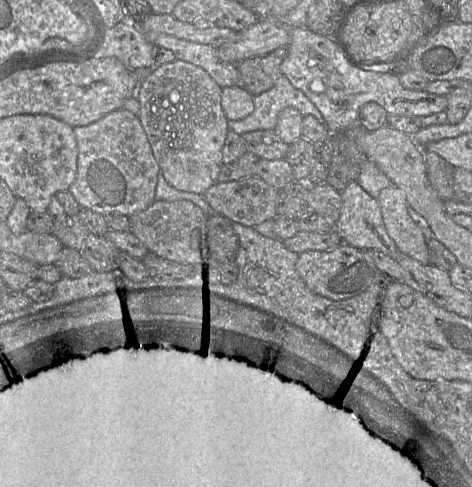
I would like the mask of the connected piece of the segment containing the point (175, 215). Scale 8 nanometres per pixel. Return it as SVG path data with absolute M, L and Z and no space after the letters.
M188 200L155 201L145 210L130 216L130 231L153 252L163 258L194 266L201 265L208 247L209 216Z

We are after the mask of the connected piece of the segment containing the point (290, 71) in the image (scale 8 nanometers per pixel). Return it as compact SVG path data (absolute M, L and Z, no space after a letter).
M306 26L290 28L290 41L287 55L280 65L282 75L291 84L302 91L317 107L323 116L323 123L332 133L346 132L358 124L362 106L368 102L375 102L383 107L388 115L424 117L446 110L447 97L428 93L425 90L409 90L402 86L399 76L395 73L381 73L365 70L362 66L351 64L337 45L334 37L323 36L312 32Z

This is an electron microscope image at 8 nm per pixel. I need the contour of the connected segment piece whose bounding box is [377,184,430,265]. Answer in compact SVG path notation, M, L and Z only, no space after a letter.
M396 185L383 188L377 197L387 233L397 248L423 265L430 265L421 229L410 218L404 192Z

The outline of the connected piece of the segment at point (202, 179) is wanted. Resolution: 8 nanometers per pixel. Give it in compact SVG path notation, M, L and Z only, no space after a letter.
M176 59L171 63L156 65L139 84L136 97L140 103L138 117L165 180L177 190L203 195L217 182L223 164L223 146L229 131L229 120L221 105L222 87L201 67Z

